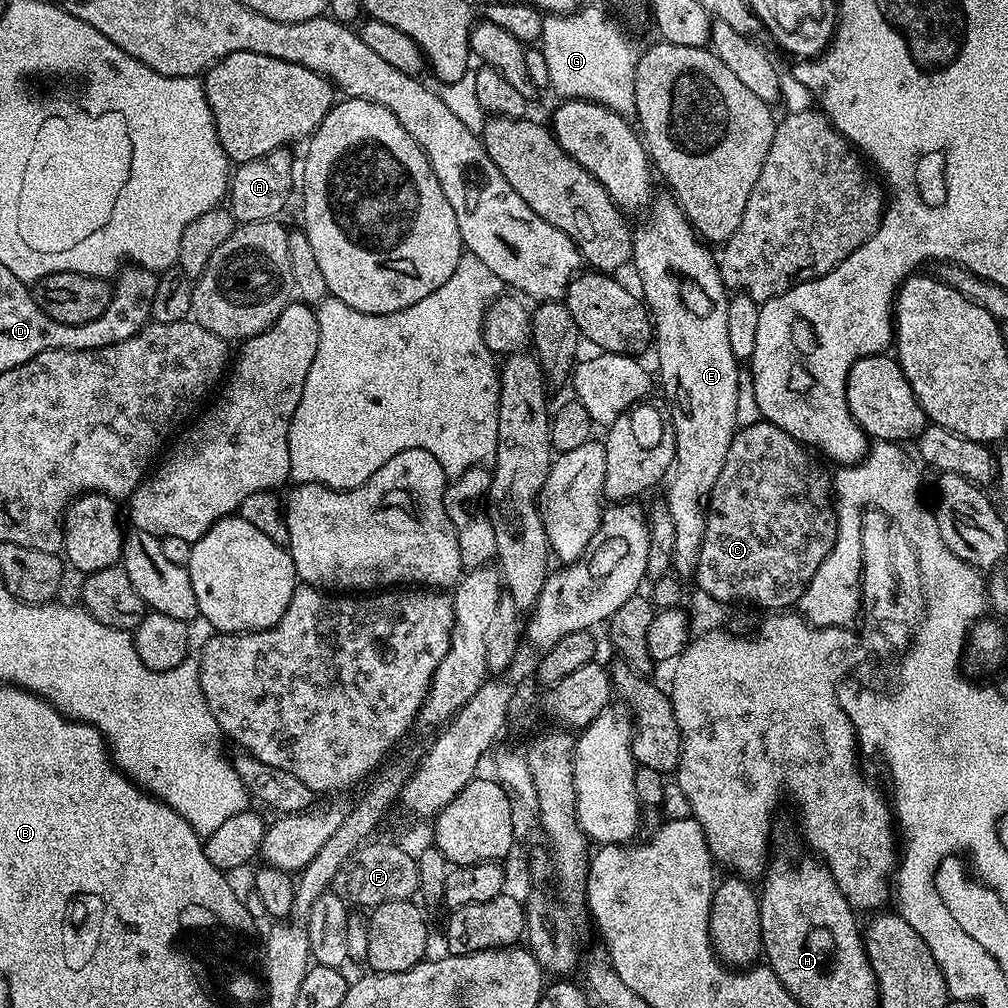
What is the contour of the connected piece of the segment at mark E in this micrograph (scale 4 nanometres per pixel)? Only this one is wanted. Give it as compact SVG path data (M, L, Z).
M657 195L647 209L648 224L642 225L640 229L637 227L632 233L630 264L631 267L636 267L636 272L640 275L639 291L650 313L650 328L656 331L656 368L660 371L658 384L659 387L660 384L664 387L672 432L676 435L676 458L670 469L670 479L667 481L668 497L666 497L670 518L674 518L672 568L681 577L691 577L696 571L696 559L702 546L702 534L706 534L708 495L714 490L714 482L718 482L718 474L722 474L722 466L726 462L726 450L730 450L730 442L738 431L736 422L738 374L742 371L742 364L730 350L727 322L730 292L724 287L720 277L717 257L713 249L697 236L696 231L692 229L692 224L685 218L684 212L677 206L671 195L663 195Z

